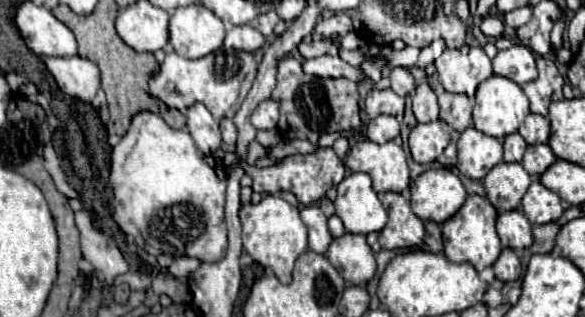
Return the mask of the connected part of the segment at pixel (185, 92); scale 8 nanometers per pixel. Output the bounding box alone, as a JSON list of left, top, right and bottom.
[149,51,257,119]

